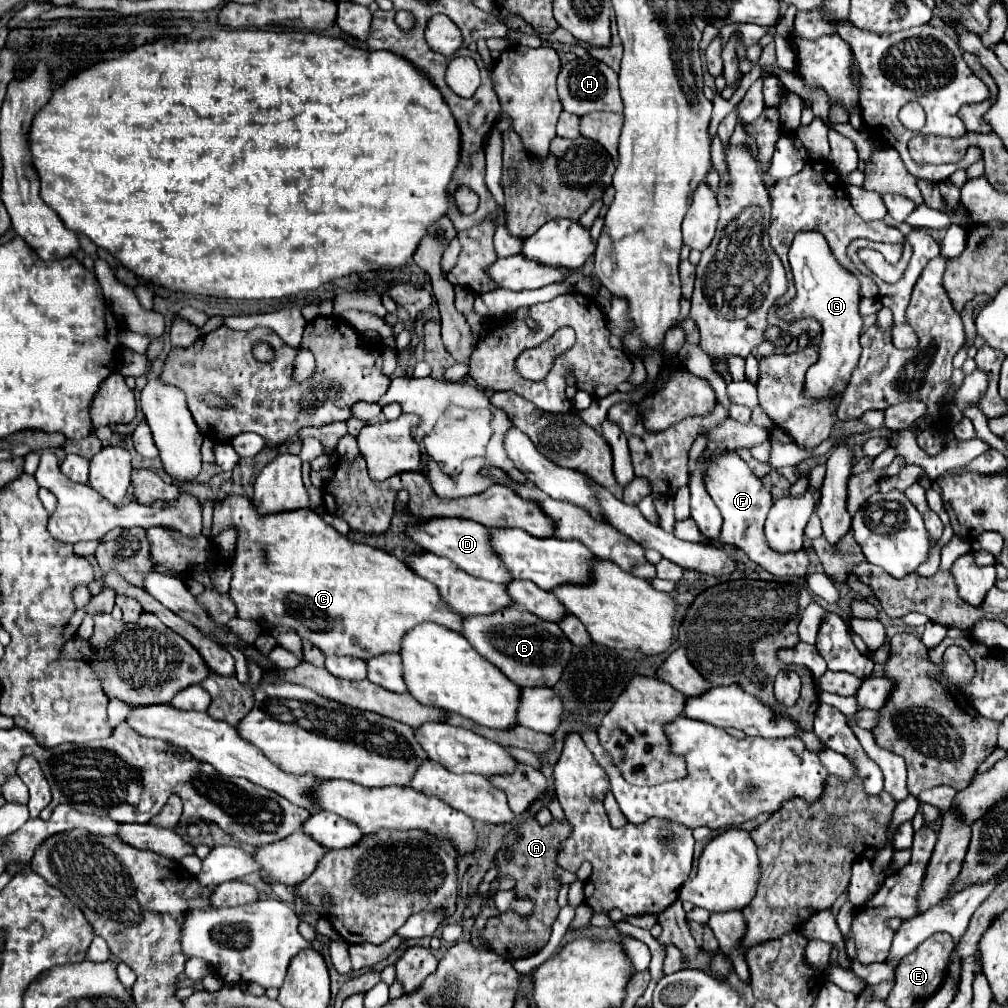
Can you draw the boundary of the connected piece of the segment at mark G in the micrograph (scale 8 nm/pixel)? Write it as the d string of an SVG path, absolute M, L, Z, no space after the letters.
M817 230L795 234L789 248L789 264L797 292L791 302L777 310L777 316L783 322L795 322L799 318L811 316L823 328L819 342L819 362L813 364L807 372L805 394L811 400L825 398L827 394L843 394L847 388L847 378L851 378L861 354L859 336L863 330L863 318L859 314L859 280L845 266L841 266L837 258L833 258L825 236Z

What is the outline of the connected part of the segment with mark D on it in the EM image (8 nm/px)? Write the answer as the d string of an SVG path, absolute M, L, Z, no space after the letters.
M433 518L429 522L423 524L415 524L407 528L407 536L417 542L419 546L423 546L425 550L449 558L451 562L455 562L461 570L465 570L471 576L489 580L489 582L497 582L497 584L509 584L515 578L509 574L509 570L505 570L505 564L501 562L501 558L497 558L497 552L491 546L491 536L489 536L489 528L481 526L479 522L469 522L463 518Z

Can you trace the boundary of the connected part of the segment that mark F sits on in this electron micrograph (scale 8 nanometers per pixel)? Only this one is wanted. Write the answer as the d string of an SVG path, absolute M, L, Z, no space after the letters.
M725 452L721 456L711 458L707 466L707 474L705 474L705 484L707 484L707 492L711 494L713 502L717 504L723 516L723 528L715 542L743 550L749 556L749 560L753 560L757 566L761 566L763 570L775 576L797 576L797 578L807 576L811 560L805 548L797 552L789 552L789 554L779 554L771 550L769 544L765 542L763 524L773 504L773 496L771 496L771 490L761 484L761 480L749 470L749 466L739 458L737 452Z

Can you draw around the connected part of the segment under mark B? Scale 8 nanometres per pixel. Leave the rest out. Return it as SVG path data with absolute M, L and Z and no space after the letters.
M507 608L497 614L487 616L469 616L463 620L463 636L469 644L491 664L501 668L521 688L537 688L547 686L553 688L559 678L561 670L569 664L573 644L555 622L545 622L535 614L529 614L519 608Z

